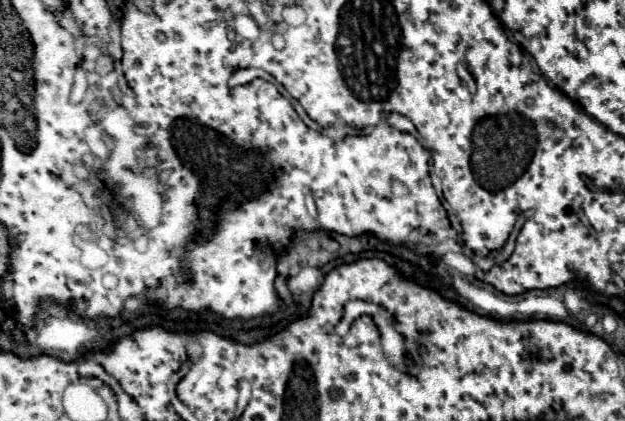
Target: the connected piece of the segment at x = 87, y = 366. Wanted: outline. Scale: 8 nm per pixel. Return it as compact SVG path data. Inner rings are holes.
M89 357L81 359L78 365L78 371L83 377L97 378L96 376L103 375L103 368L100 365L95 365L95 362Z

